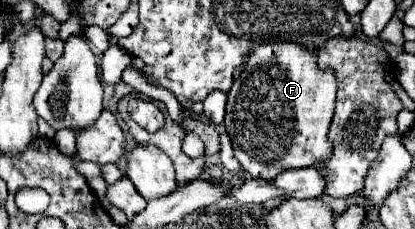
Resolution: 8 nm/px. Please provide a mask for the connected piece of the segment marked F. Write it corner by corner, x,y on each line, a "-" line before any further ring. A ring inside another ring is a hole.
268,43
252,51
244,71
234,81
228,91
226,105
226,133
232,139
234,157
240,161
242,169
254,179
272,181
278,173
286,169
310,167
316,161
328,159
330,139
328,129
332,123
336,101
336,79
330,69
320,69
316,65
316,53
300,47
296,43

